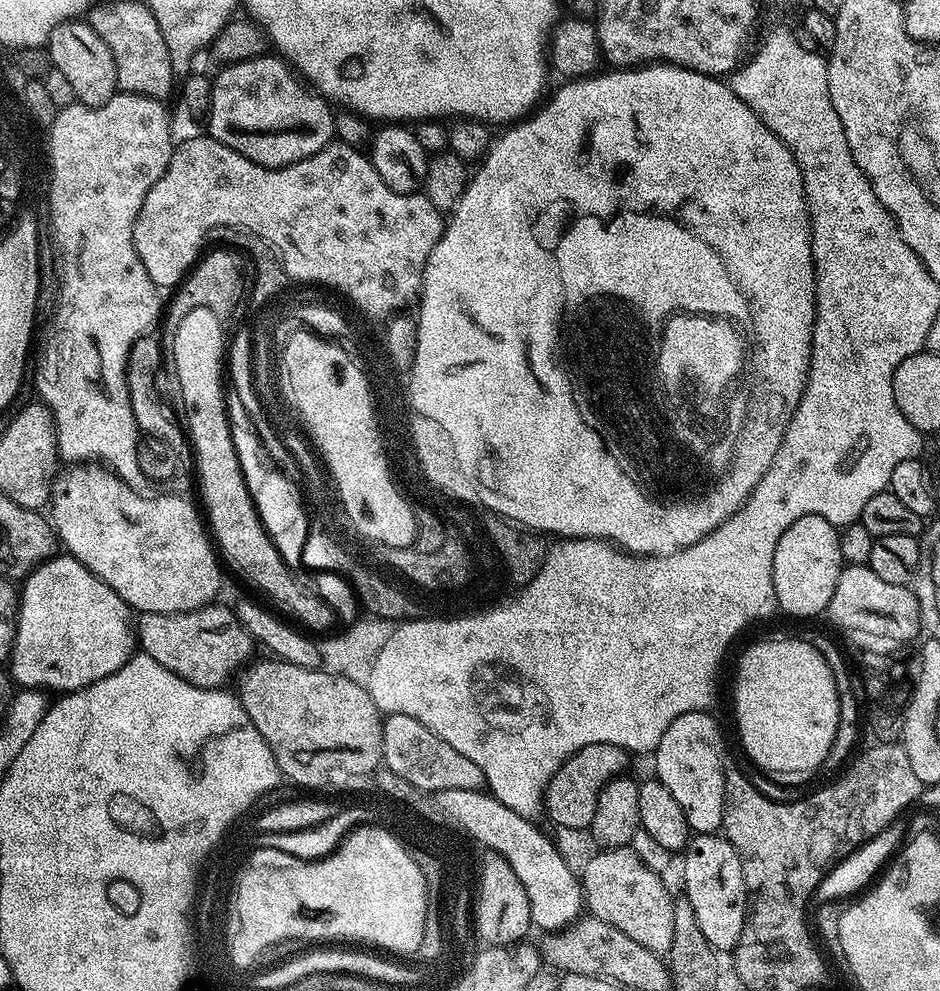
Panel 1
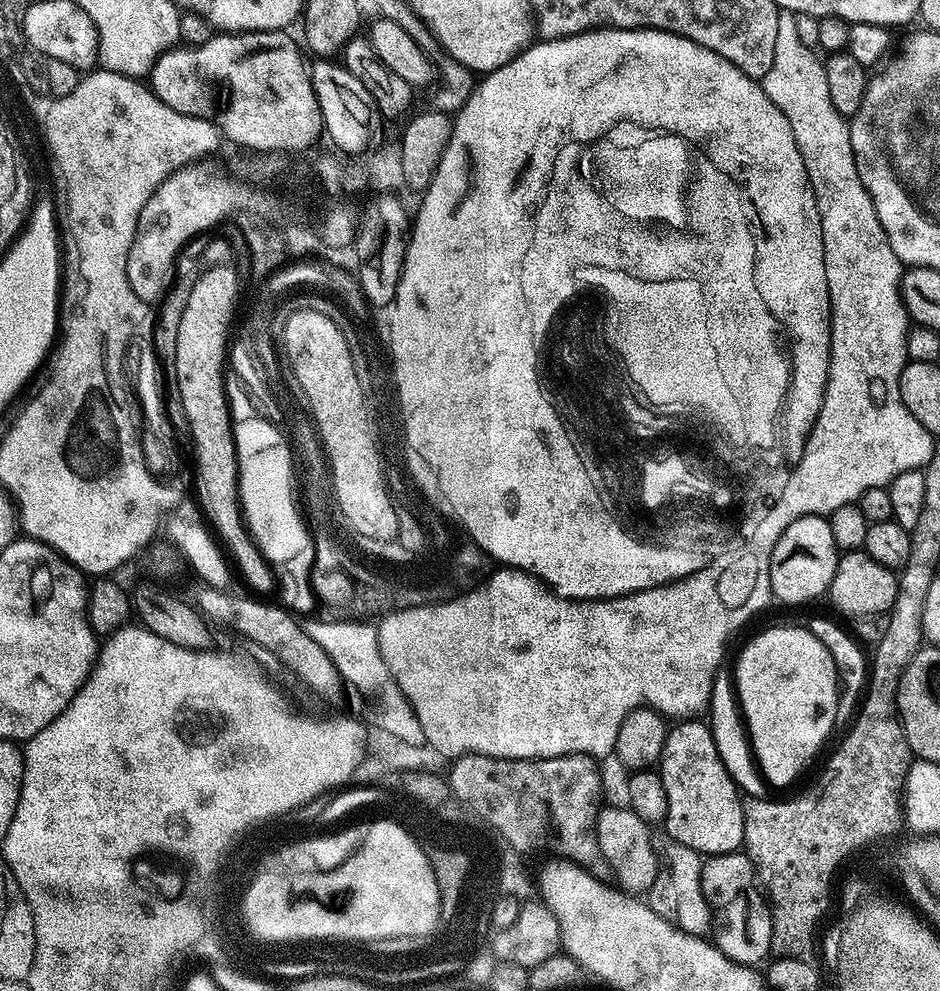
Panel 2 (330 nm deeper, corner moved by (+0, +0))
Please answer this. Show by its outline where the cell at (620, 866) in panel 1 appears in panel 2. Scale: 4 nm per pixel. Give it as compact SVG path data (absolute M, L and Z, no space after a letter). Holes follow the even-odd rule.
M621 806L621 808L601 807L600 812L596 815L596 837L598 838L598 846L600 847L600 859L610 871L616 875L615 883L619 885L625 893L628 894L646 894L650 890L650 886L654 886L654 878L656 877L656 851L652 848L653 829L642 818L638 818L638 814L634 814L631 808Z

